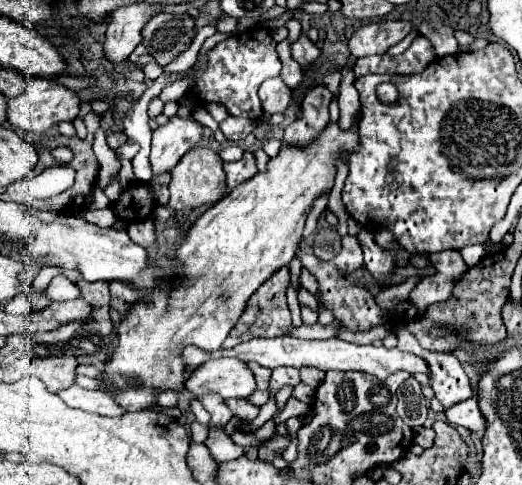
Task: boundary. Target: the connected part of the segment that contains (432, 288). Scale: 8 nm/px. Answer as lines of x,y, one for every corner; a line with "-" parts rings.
439,251
429,255
429,261
435,265
435,273
423,277
409,295
409,301
413,301
419,311
431,303
445,301
453,289
453,279
461,277
467,271
467,265
459,251

